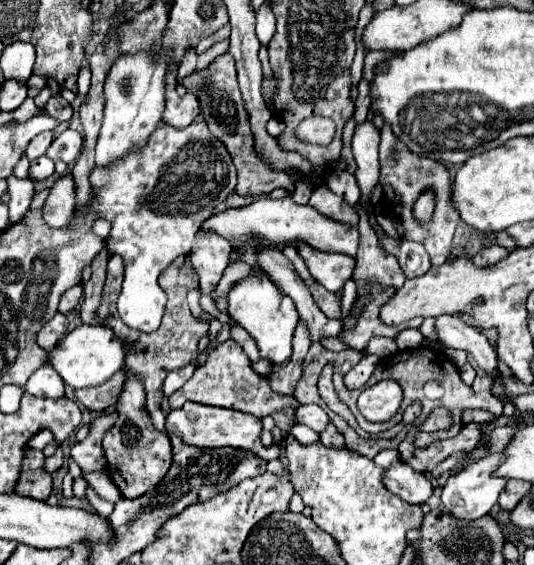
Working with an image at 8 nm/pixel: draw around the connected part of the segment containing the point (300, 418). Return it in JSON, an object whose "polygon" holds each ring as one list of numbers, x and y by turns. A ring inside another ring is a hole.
{"polygon":[[317,404,299,406,295,412,297,412,297,422,307,424,307,426,313,428,315,432,321,432,321,428,325,428,325,424,329,424,327,414,325,414]]}

